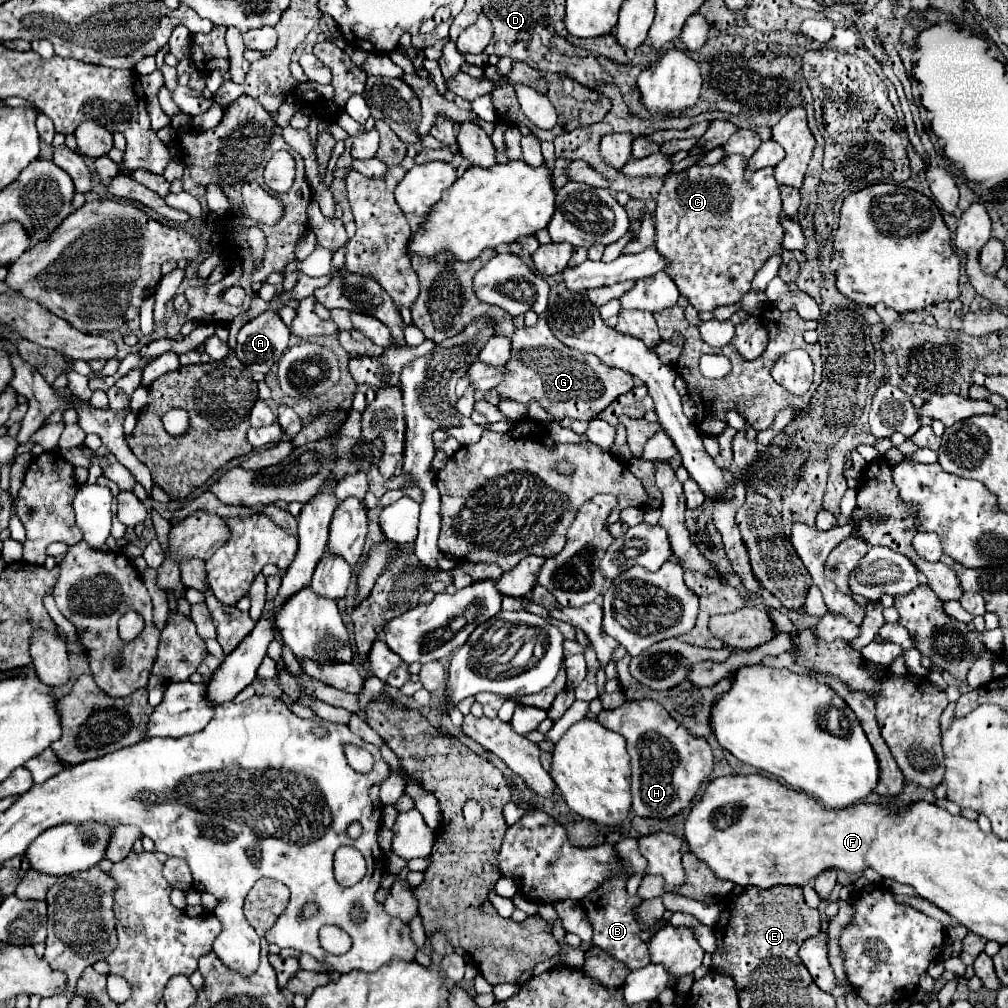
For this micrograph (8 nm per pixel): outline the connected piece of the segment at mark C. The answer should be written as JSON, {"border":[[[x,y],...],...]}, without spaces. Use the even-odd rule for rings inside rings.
{"border":[[[730,156],[716,166],[690,166],[678,174],[670,174],[656,200],[654,226],[656,248],[662,258],[668,260],[666,274],[676,282],[680,294],[686,294],[690,304],[698,312],[714,312],[718,306],[738,304],[750,290],[754,274],[762,264],[776,254],[782,254],[782,198],[772,168],[762,168],[754,174],[750,184],[742,182],[746,160],[742,156]]]}

